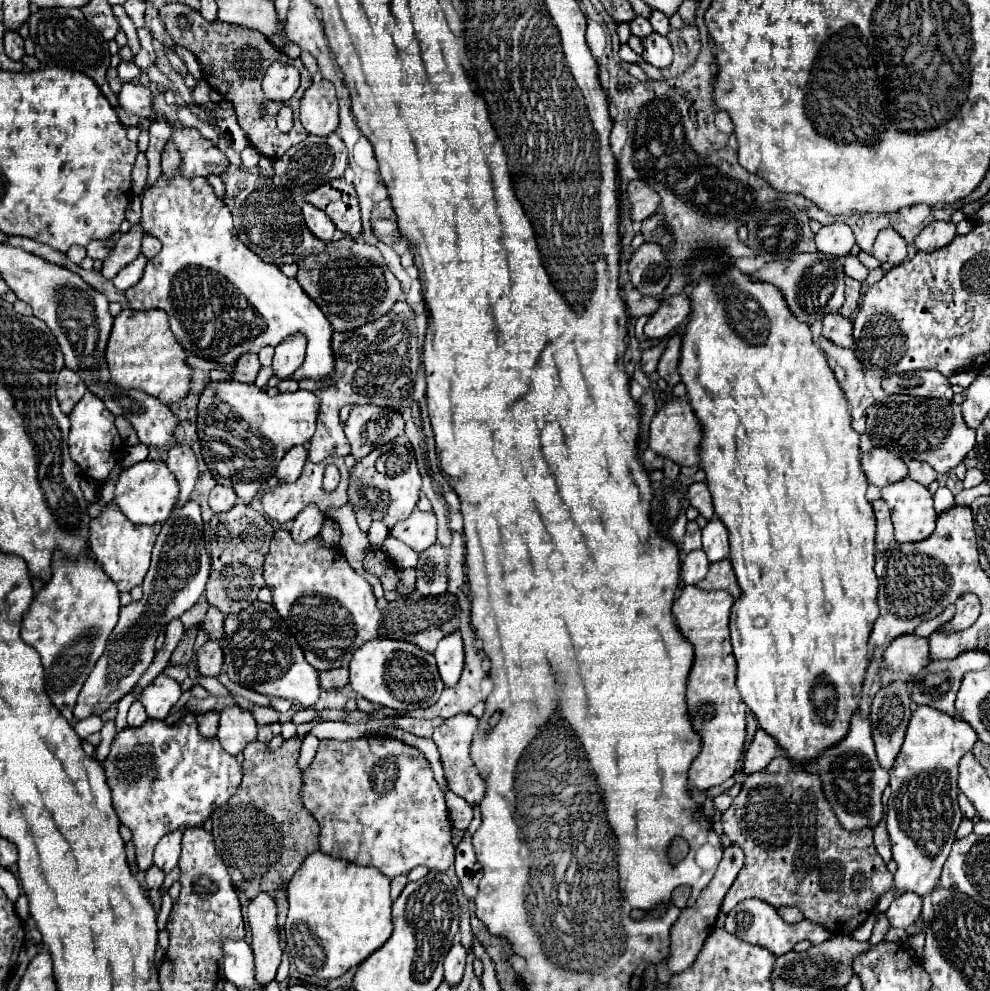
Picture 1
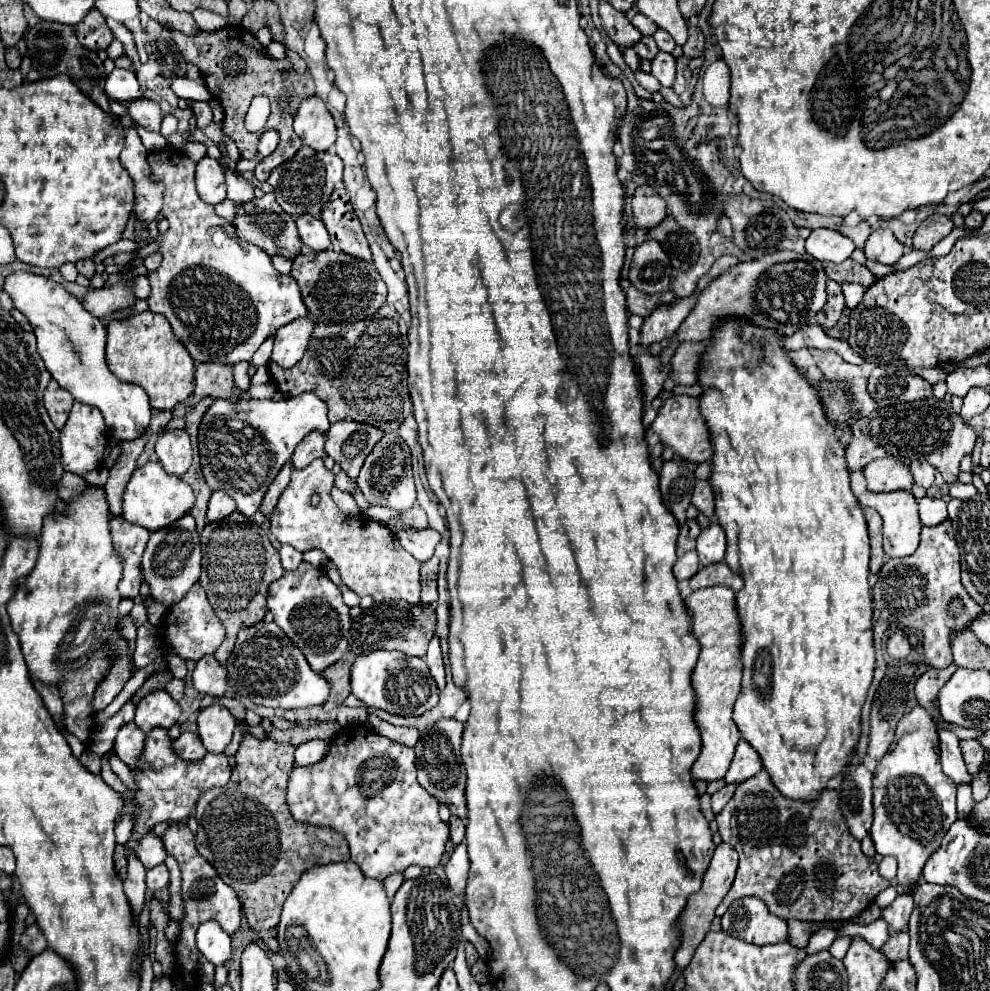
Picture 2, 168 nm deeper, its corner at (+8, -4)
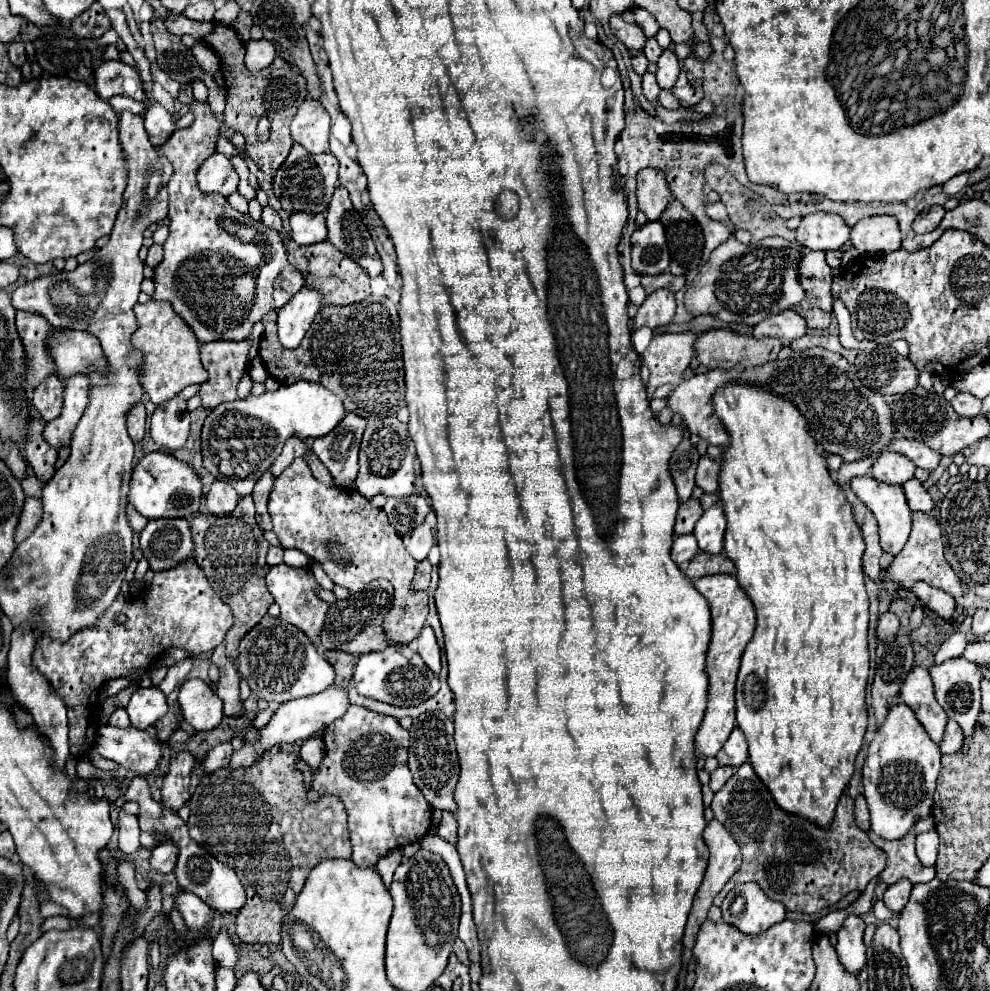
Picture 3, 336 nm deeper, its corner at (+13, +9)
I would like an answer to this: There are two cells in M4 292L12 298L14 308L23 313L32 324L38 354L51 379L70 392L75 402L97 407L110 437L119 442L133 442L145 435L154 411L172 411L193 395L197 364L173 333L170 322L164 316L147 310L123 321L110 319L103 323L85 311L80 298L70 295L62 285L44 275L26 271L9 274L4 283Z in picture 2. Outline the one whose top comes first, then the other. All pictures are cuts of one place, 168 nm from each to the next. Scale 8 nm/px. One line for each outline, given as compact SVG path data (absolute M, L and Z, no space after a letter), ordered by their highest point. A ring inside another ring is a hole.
M26 271L11 273L4 283L4 292L12 298L14 308L23 313L29 323L32 324L33 333L37 340L38 354L44 361L44 366L46 366L51 379L54 379L60 387L70 392L72 397L75 398L75 402L97 407L102 413L110 437L116 438L119 442L133 442L138 437L145 435L154 411L142 387L133 383L122 382L110 371L105 352L106 324L85 311L80 304L80 298L70 295L62 285L44 275L35 275Z
M147 310L123 321L110 319L104 324L107 330L106 361L110 371L120 381L142 387L153 411L172 411L193 395L197 364L173 333L168 319Z

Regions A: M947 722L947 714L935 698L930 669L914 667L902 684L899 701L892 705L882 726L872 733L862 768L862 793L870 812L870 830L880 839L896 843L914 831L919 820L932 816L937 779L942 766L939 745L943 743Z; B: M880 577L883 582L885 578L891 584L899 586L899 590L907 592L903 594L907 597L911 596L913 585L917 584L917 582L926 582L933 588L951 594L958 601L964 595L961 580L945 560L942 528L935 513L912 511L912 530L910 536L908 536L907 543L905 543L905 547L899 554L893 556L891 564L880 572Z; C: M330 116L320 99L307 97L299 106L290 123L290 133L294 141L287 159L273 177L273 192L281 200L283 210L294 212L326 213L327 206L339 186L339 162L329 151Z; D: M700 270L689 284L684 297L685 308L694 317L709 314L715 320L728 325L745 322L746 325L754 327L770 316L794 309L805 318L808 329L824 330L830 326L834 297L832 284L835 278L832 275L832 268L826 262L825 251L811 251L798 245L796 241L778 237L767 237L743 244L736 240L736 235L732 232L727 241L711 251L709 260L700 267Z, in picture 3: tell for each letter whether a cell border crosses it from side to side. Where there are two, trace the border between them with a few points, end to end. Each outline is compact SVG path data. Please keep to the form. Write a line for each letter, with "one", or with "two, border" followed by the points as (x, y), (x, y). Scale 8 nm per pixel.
A: two, border (898, 701), (904, 702), (912, 710), (928, 737), (938, 745)
B: one
C: two, border (294, 142), (297, 141), (309, 151), (315, 153), (328, 151)
D: two, border (805, 248), (798, 267), (798, 276), (806, 293), (805, 297), (793, 308)

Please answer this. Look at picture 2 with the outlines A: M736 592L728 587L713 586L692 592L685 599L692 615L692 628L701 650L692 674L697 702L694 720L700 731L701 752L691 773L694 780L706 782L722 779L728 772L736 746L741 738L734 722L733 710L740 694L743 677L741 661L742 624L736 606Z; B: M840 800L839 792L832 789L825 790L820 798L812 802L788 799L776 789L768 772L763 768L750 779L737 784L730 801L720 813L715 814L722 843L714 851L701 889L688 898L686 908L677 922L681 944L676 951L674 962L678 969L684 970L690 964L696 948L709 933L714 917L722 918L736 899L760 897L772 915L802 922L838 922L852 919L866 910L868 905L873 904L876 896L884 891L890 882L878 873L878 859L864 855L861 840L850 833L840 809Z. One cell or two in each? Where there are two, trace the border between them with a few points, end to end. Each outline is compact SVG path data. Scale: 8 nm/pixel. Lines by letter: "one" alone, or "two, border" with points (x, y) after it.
A: one
B: two, border (722, 842), (727, 842), (737, 853), (738, 866), (731, 887), (714, 911), (715, 915)

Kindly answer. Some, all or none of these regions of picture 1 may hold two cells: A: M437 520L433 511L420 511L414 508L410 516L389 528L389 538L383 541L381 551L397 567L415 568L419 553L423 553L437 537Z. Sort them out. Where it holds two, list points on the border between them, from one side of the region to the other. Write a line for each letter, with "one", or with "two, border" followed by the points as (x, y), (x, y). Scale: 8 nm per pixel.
A: two, border (390, 537), (398, 538), (418, 554)

